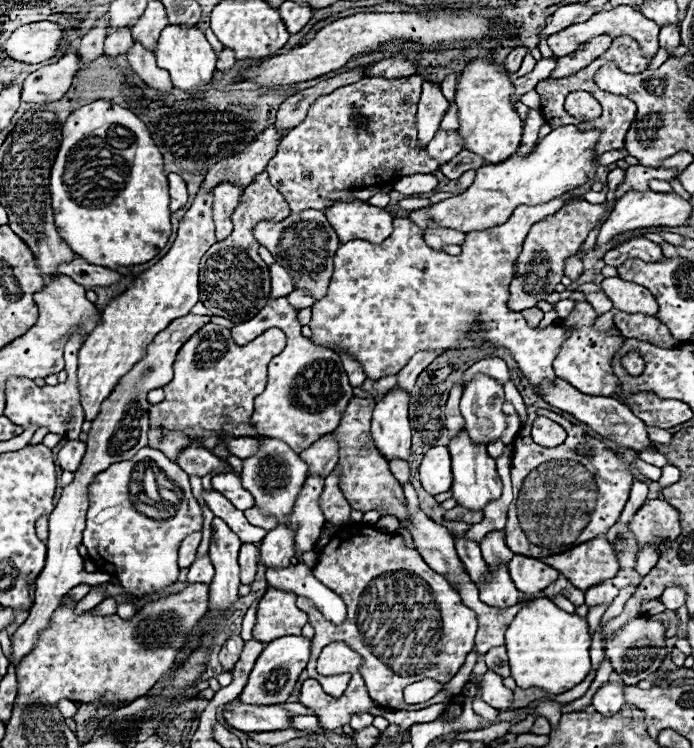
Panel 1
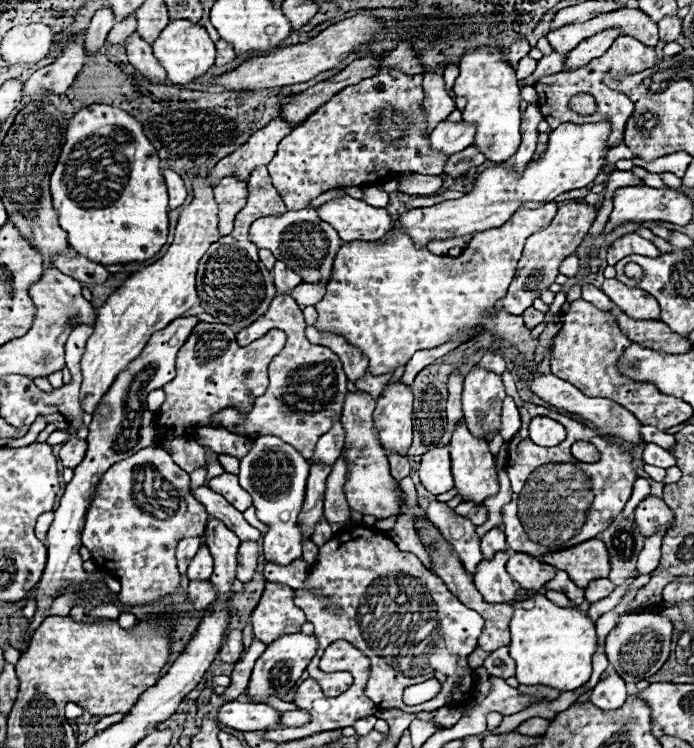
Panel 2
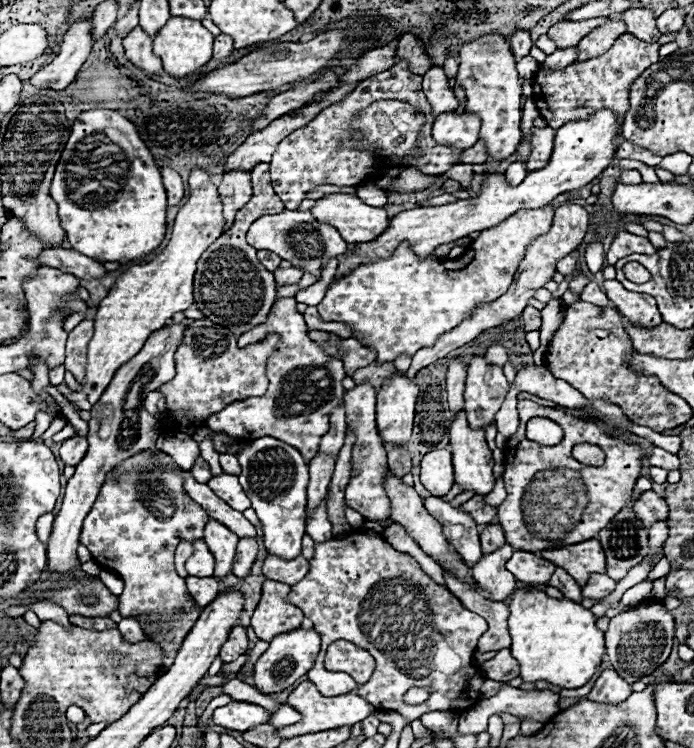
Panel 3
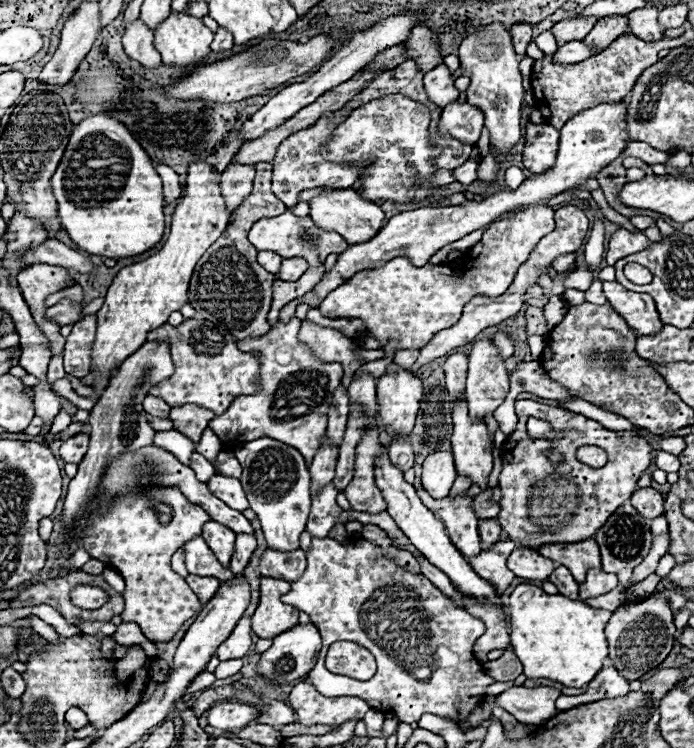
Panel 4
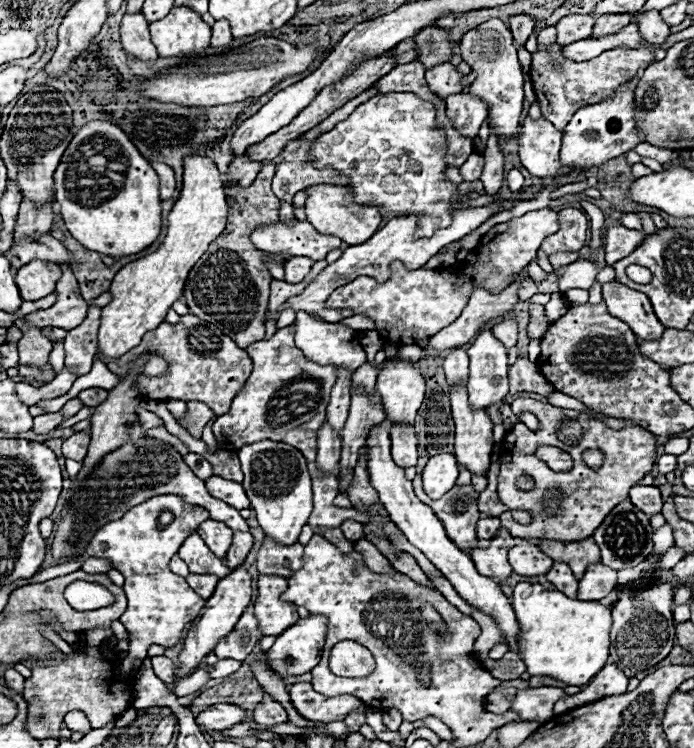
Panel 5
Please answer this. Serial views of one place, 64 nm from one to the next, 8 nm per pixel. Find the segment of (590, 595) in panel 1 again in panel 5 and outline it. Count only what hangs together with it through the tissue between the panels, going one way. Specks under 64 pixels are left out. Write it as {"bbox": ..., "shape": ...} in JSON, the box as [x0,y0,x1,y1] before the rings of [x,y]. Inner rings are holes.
{"bbox":[578,562,616,600],"shape":[[[602,562],[590,564],[580,580],[578,598],[580,600],[600,600],[608,596],[616,586],[616,570],[604,566]]]}

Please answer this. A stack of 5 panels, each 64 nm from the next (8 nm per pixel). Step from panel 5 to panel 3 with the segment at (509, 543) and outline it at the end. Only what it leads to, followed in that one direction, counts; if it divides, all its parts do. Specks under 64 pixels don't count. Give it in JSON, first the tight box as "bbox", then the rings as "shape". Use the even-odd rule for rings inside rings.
{"bbox":[472,544,516,600],"shape":[[[504,544],[490,554],[482,554],[482,558],[472,566],[472,574],[482,586],[486,598],[504,600],[514,592],[516,578],[506,570],[506,562],[512,552],[514,548],[510,544]]]}

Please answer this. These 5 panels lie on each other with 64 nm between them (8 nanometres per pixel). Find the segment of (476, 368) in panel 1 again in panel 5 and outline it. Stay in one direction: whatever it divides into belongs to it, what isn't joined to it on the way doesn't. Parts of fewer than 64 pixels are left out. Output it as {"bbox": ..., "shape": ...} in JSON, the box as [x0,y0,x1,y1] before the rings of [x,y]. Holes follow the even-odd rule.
{"bbox":[492,318,518,348],"shape":[[[504,318],[500,324],[496,324],[492,328],[494,336],[506,346],[506,348],[512,348],[516,346],[516,336],[518,336],[518,324],[516,324],[516,318]]]}

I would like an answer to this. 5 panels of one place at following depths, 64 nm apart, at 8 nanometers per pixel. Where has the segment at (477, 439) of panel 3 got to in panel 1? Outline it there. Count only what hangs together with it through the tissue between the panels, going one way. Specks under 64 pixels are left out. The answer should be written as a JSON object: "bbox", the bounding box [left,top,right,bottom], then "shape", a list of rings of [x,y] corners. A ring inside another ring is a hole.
{"bbox":[448,430,502,510],"shape":[[[460,430],[448,444],[450,456],[452,456],[452,474],[454,474],[454,484],[452,492],[454,498],[460,506],[468,506],[470,510],[482,510],[490,500],[500,498],[502,494],[502,482],[496,472],[494,458],[486,452],[484,444],[476,444],[470,440],[466,430]]]}

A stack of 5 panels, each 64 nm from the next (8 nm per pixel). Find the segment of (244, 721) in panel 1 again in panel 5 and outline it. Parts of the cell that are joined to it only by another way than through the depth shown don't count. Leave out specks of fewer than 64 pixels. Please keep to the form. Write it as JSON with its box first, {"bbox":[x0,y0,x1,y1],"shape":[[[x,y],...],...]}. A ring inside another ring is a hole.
{"bbox":[196,704,246,730],"shape":[[[214,704],[196,716],[196,724],[204,730],[226,730],[246,720],[246,710],[234,704]]]}

